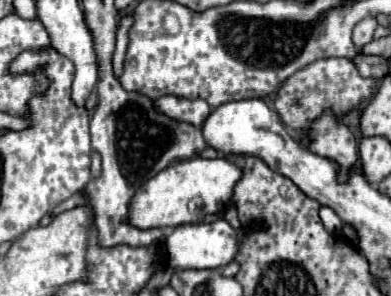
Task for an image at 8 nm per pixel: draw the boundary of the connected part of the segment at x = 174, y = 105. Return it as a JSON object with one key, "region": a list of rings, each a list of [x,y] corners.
{"region":[[[161,96],[157,100],[153,100],[157,112],[161,112],[163,116],[169,116],[177,122],[187,122],[193,124],[195,128],[201,128],[203,122],[207,120],[211,108],[203,98],[179,98],[179,96]]]}

